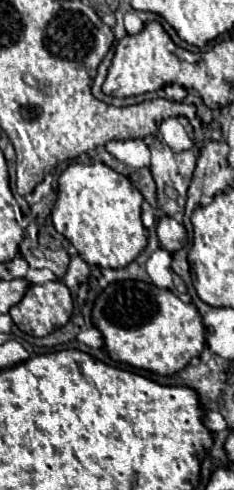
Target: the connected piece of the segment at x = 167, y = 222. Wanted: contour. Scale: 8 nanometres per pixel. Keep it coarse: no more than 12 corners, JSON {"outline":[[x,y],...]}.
{"outline":[[163,215],[157,237],[163,249],[185,247],[187,233],[173,217]]}

